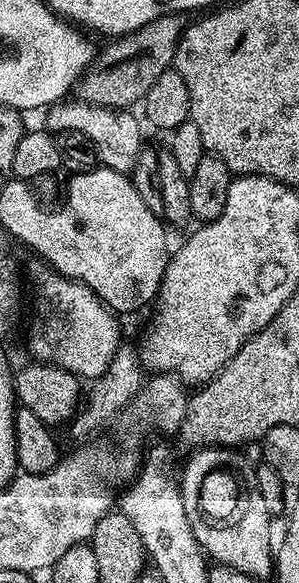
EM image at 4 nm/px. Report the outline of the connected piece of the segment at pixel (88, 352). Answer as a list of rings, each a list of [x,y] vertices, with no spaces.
[[[42,263],[35,267],[28,289],[34,292],[34,314],[30,317],[30,334],[26,337],[26,345],[34,356],[31,358],[38,363],[59,365],[80,379],[104,376],[123,344],[122,329],[114,310],[84,283],[55,273]]]

